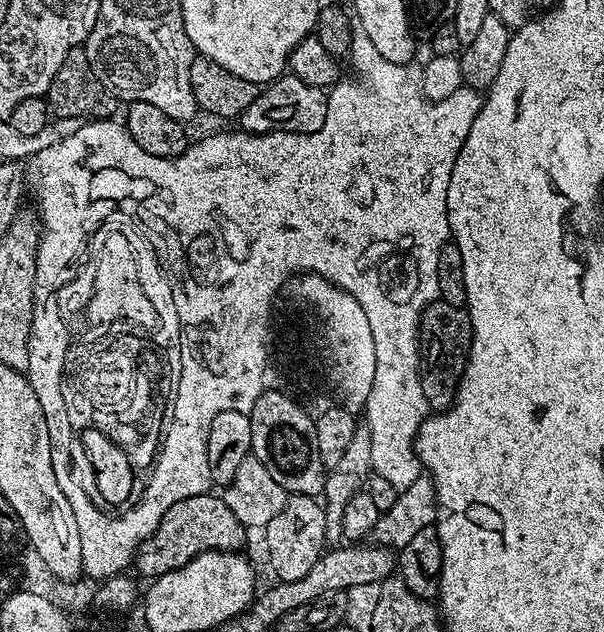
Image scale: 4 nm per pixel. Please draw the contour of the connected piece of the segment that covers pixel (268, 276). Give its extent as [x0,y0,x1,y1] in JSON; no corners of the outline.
[27,29,483,575]

